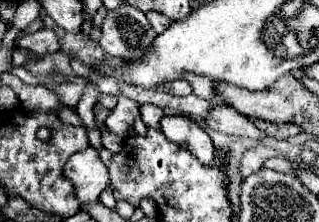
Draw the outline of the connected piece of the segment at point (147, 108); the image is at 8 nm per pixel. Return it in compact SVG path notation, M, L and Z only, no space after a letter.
M144 104L140 106L140 114L142 114L142 120L146 126L152 126L152 128L160 128L160 120L164 116L162 108L154 106L154 104Z

